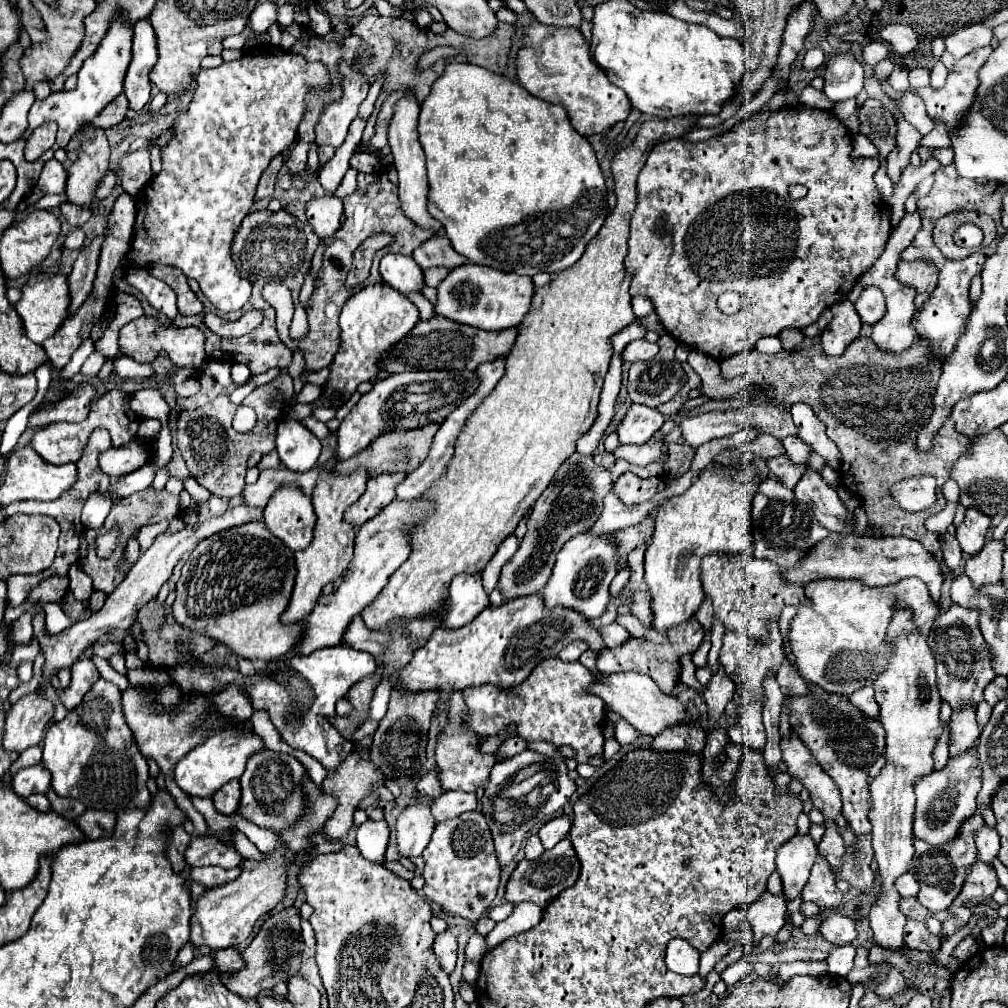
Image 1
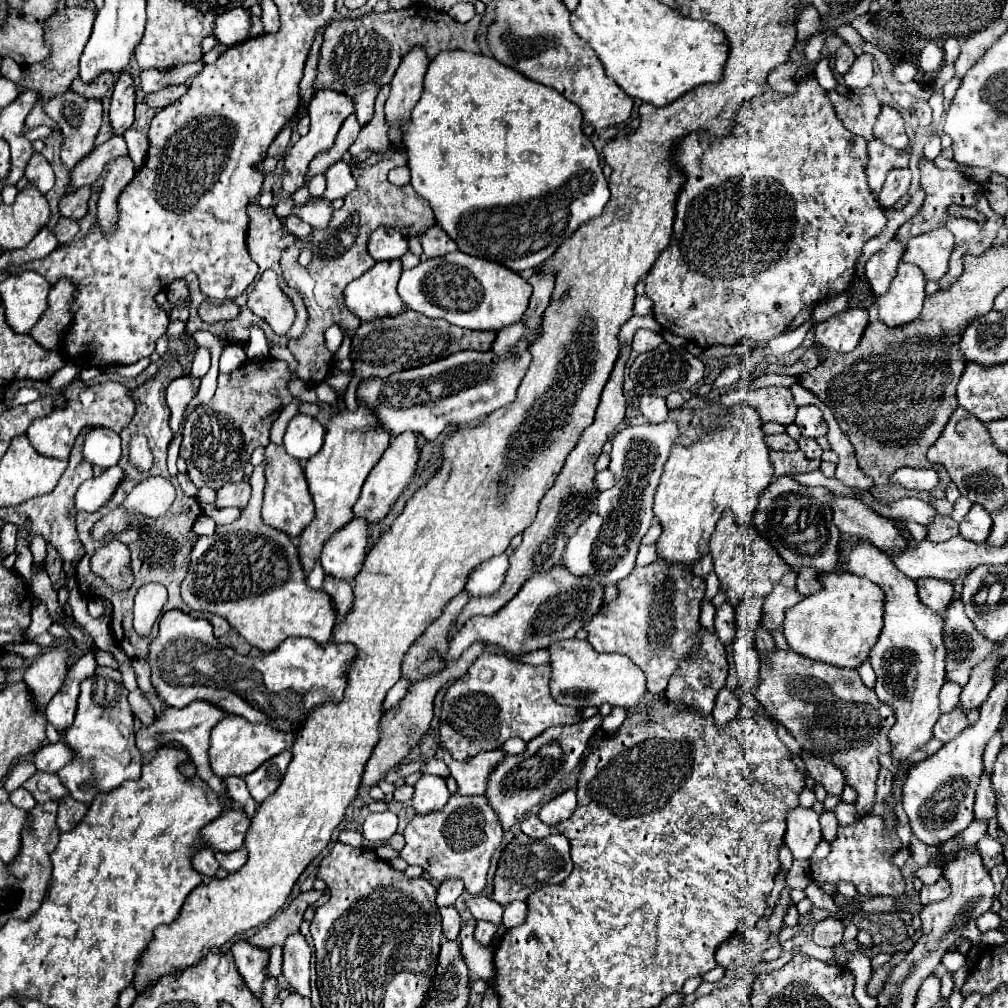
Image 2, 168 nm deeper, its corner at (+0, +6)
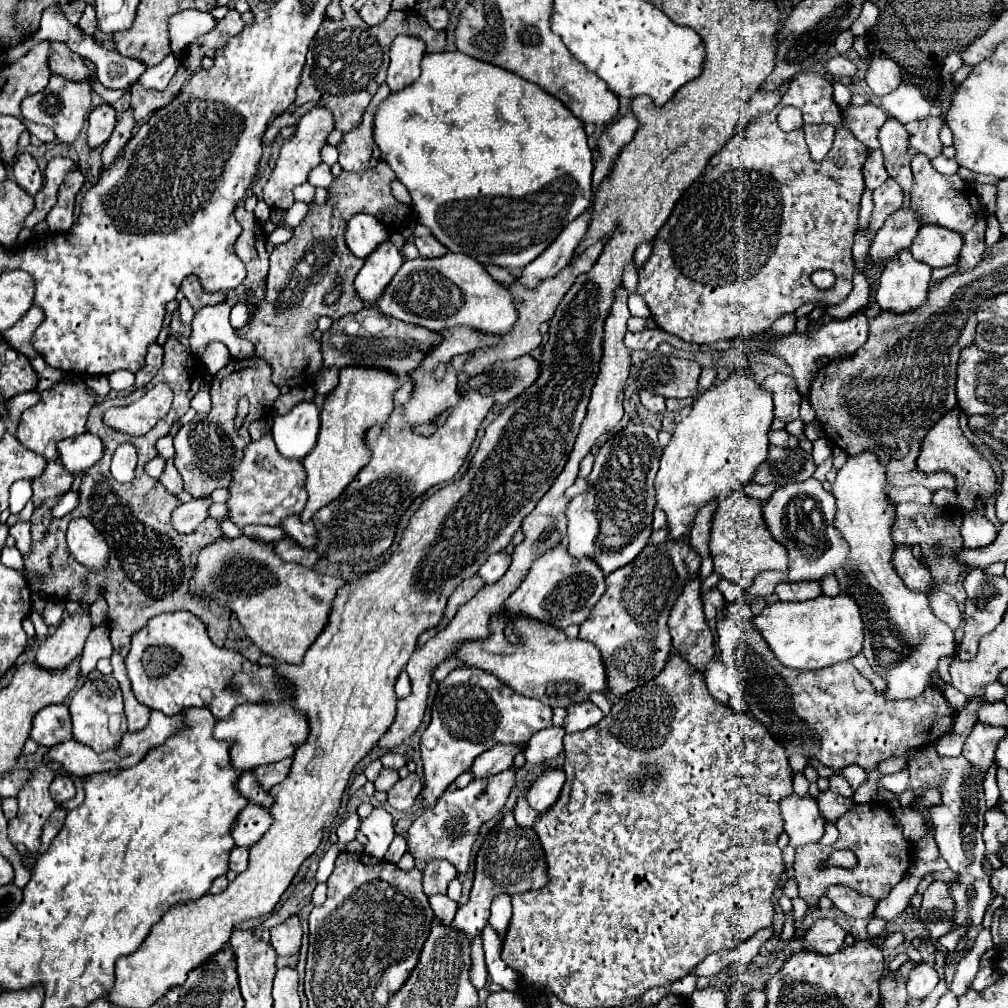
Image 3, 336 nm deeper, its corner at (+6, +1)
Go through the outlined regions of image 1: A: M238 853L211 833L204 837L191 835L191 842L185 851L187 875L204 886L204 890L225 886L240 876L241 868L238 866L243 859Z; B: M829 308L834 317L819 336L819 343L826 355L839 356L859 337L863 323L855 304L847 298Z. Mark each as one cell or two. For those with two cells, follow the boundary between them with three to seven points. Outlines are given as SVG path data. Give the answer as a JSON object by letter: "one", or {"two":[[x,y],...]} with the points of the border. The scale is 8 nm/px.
{"A":{"two":[[237,867],[226,868],[219,865],[206,865],[191,867],[188,870]]},"B":"one"}

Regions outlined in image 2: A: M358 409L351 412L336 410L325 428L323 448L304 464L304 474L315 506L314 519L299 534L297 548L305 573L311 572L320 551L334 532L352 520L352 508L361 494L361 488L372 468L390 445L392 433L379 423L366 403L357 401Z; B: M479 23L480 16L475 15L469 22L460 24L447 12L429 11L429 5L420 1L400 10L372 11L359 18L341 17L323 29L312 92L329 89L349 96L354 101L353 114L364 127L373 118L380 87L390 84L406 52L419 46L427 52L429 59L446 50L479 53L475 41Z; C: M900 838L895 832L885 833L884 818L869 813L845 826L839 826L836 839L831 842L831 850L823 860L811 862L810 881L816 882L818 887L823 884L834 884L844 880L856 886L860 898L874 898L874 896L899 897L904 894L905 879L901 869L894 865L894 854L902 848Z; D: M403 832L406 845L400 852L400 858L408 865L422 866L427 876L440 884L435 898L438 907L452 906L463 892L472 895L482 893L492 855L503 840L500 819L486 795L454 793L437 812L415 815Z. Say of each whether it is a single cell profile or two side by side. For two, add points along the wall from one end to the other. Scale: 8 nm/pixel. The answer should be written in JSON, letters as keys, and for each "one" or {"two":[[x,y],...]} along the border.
{"A":"one","B":"one","C":"one","D":{"two":[[438,882],[448,877],[459,877],[463,881],[465,891]]}}

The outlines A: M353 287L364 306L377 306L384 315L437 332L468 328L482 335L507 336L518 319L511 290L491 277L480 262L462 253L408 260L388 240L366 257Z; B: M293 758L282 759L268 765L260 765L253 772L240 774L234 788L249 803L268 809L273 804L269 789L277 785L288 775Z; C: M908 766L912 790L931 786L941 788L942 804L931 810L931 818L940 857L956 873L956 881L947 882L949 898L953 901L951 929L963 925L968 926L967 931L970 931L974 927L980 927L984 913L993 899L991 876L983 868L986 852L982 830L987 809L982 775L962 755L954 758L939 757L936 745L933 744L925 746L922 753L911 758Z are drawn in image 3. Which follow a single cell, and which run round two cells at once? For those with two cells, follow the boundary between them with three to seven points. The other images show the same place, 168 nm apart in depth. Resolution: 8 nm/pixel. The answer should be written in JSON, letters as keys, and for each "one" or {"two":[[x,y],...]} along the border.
{"A":{"two":[[405,260],[401,263],[376,301],[377,305]]},"B":{"two":[[253,772],[256,783],[263,790],[268,790]]},"C":"one"}

